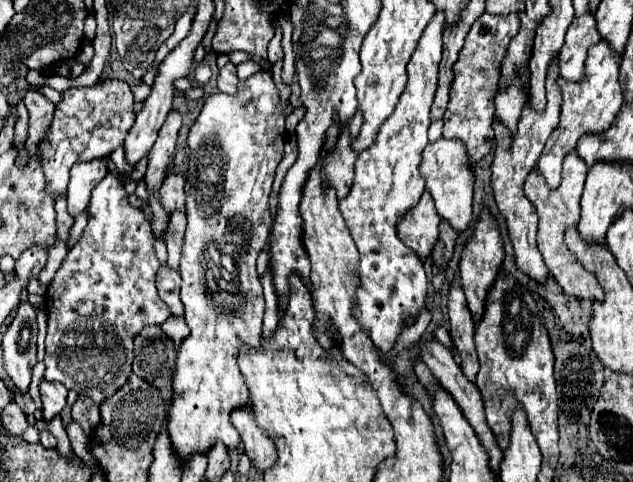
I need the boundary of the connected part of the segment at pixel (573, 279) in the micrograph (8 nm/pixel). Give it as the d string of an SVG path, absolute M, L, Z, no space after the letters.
M571 150L563 162L563 180L561 180L559 188L549 190L549 186L545 186L545 178L541 178L541 174L537 174L537 168L535 168L535 170L531 170L531 174L525 180L525 196L537 206L537 214L539 214L537 244L539 244L539 250L545 258L549 272L555 276L559 286L565 290L565 294L575 296L579 300L585 300L585 298L601 300L603 288L597 284L597 278L593 278L593 274L589 274L589 270L585 270L577 262L577 258L573 258L573 254L569 254L569 248L563 242L565 228L579 220L579 200L581 200L587 170L589 168L585 166L585 162L581 162L581 158L577 158L577 152Z

